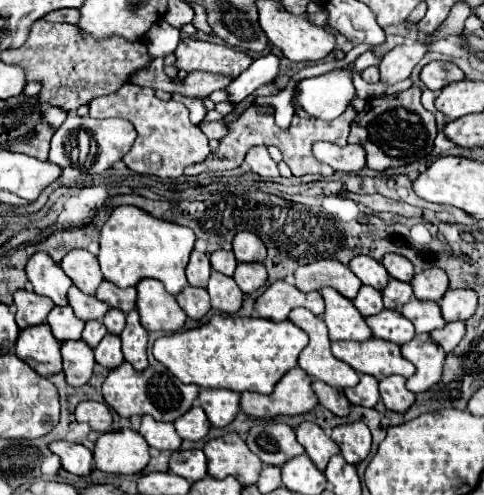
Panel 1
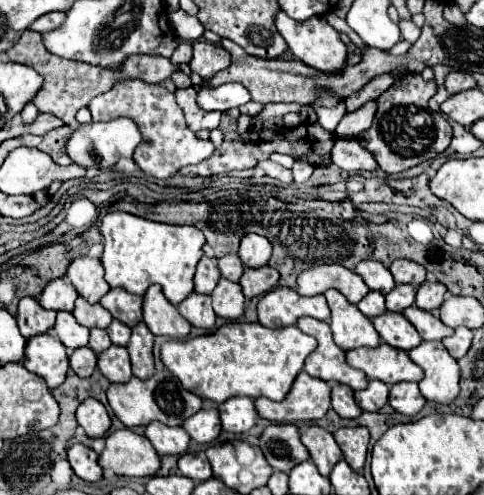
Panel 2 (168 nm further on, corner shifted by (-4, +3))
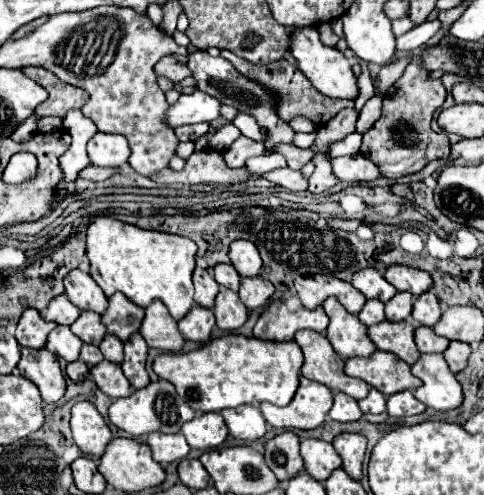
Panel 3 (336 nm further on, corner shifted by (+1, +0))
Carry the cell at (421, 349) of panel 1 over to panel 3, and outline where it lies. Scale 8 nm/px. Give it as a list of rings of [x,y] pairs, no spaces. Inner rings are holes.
[[[422,354],[410,368],[422,380],[422,386],[414,392],[420,402],[438,412],[454,410],[462,404],[462,386],[442,354]]]

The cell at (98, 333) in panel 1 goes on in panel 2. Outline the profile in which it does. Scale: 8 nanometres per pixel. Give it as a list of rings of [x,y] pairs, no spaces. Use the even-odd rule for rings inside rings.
[[[91,329],[91,339],[89,339],[89,347],[99,355],[103,351],[107,351],[111,347],[109,335],[105,329]]]

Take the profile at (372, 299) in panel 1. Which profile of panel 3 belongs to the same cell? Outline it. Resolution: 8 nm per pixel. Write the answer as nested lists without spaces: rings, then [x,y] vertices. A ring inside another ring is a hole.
[[[366,300],[364,308],[358,312],[358,318],[366,326],[372,326],[372,324],[382,322],[384,320],[384,304],[380,300]]]

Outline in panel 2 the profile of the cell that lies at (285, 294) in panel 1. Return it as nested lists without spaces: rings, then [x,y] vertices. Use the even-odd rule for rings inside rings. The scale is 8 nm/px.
[[[275,287],[267,295],[263,295],[257,311],[259,323],[269,329],[295,325],[299,317],[313,317],[319,321],[329,319],[329,305],[325,295],[301,297],[297,291],[287,287]]]

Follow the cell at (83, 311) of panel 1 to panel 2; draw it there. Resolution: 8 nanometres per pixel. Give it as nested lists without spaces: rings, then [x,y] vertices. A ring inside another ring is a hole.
[[[79,297],[75,301],[73,317],[77,319],[77,323],[81,323],[87,329],[93,329],[93,327],[107,329],[111,325],[111,321],[113,321],[113,317],[111,317],[111,313],[107,313],[107,309],[103,309],[99,303],[91,305],[83,297]]]

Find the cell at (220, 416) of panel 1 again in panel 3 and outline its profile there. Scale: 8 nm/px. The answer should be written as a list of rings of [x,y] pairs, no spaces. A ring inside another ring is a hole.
[[[244,404],[238,408],[228,408],[220,412],[228,432],[240,440],[258,440],[266,434],[266,420],[256,406]]]

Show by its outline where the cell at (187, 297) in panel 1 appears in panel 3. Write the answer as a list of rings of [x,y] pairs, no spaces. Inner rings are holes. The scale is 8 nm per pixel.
[[[194,304],[190,308],[190,312],[178,322],[178,328],[186,340],[206,342],[214,328],[214,314],[210,308],[202,308],[202,306]]]

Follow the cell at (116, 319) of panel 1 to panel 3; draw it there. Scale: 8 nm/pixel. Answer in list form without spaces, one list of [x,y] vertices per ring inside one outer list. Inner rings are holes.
[[[106,334],[100,342],[100,350],[106,360],[110,362],[122,362],[122,340],[114,334]]]

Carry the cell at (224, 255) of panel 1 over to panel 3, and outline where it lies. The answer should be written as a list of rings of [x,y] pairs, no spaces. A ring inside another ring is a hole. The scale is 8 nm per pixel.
[[[216,264],[212,270],[214,270],[214,278],[218,284],[222,284],[234,292],[240,288],[240,274],[232,268],[232,264]]]

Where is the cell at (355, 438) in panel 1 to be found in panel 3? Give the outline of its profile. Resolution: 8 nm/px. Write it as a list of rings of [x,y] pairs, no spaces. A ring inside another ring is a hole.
[[[338,434],[332,442],[334,450],[342,458],[342,470],[354,478],[362,478],[362,462],[364,462],[364,452],[366,452],[366,438],[362,434]]]

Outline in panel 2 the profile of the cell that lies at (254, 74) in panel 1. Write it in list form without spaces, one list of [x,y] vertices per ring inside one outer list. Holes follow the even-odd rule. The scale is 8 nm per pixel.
[[[225,83],[219,87],[201,87],[197,91],[197,105],[203,111],[219,111],[225,113],[229,109],[237,109],[251,101],[247,89],[239,83]]]

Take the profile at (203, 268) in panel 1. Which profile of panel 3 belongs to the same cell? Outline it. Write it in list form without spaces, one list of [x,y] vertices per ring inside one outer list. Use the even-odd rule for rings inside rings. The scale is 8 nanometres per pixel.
[[[196,268],[192,274],[194,280],[194,288],[196,288],[196,304],[204,306],[204,308],[212,308],[214,306],[214,298],[218,294],[218,282],[214,280],[210,270],[204,268]]]

